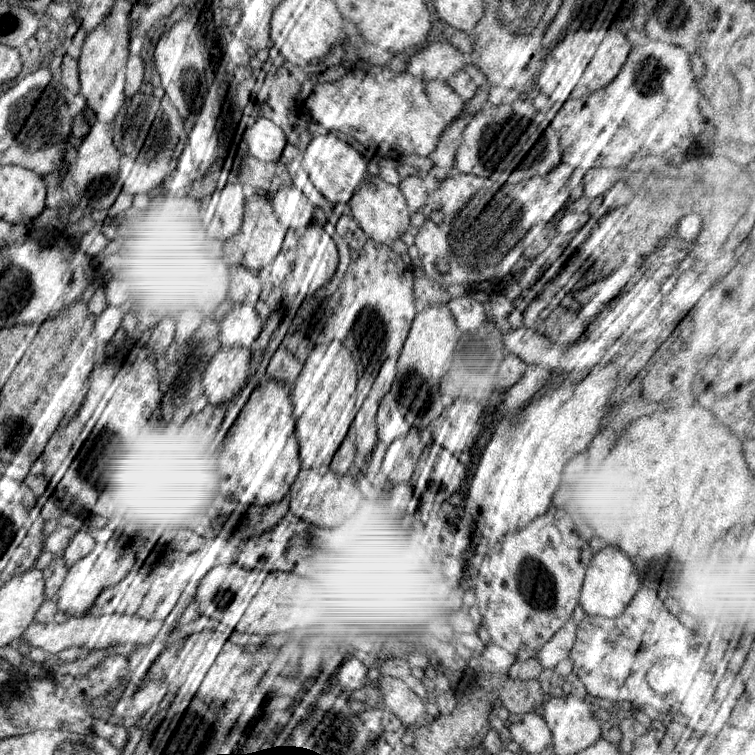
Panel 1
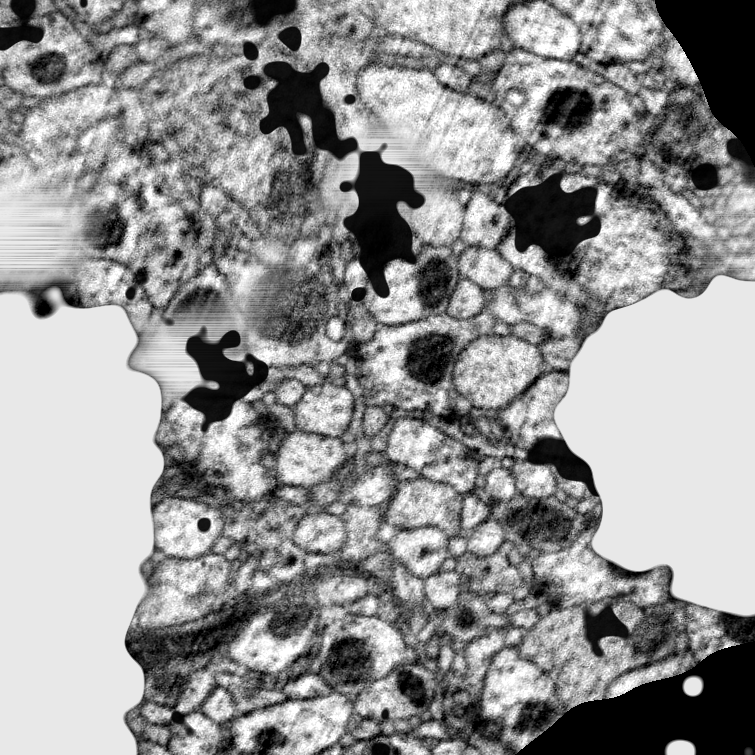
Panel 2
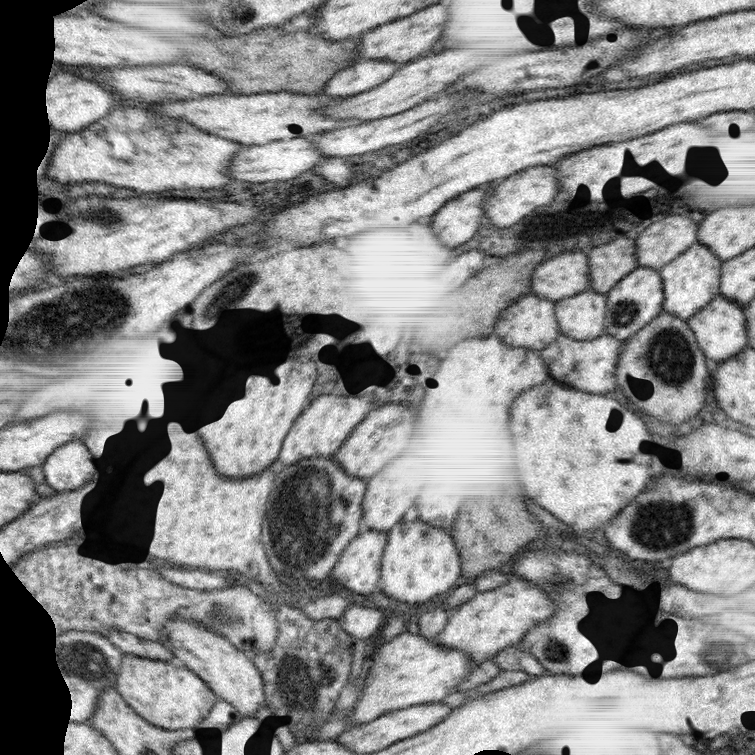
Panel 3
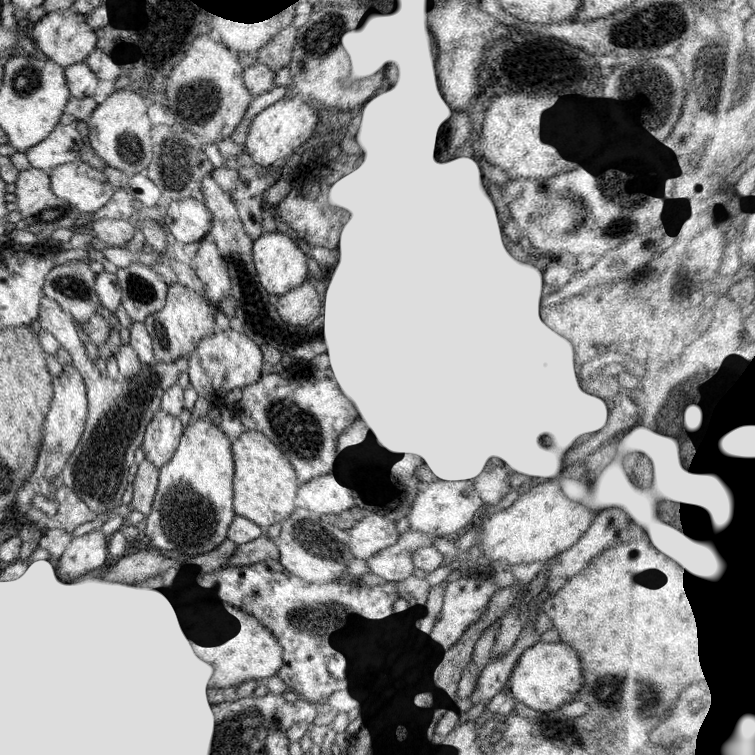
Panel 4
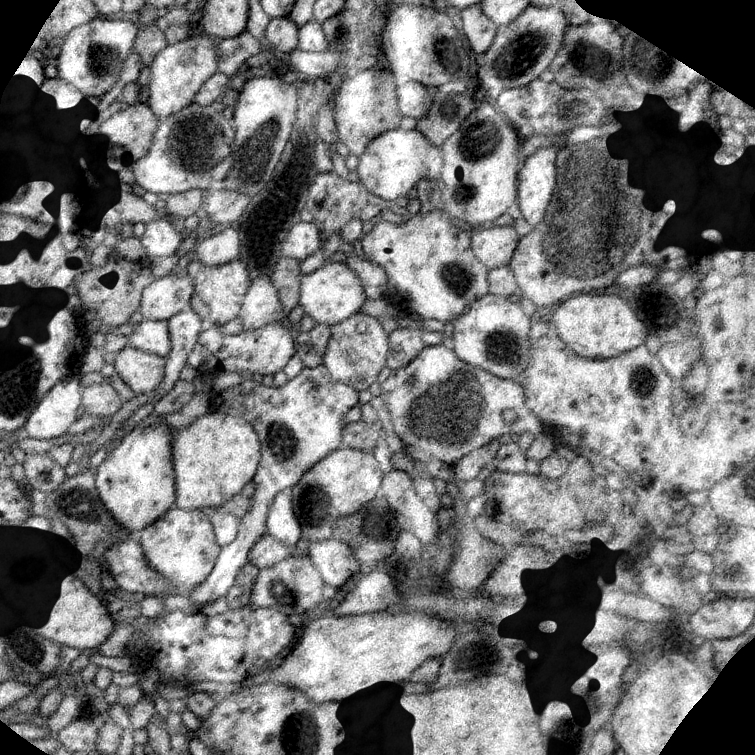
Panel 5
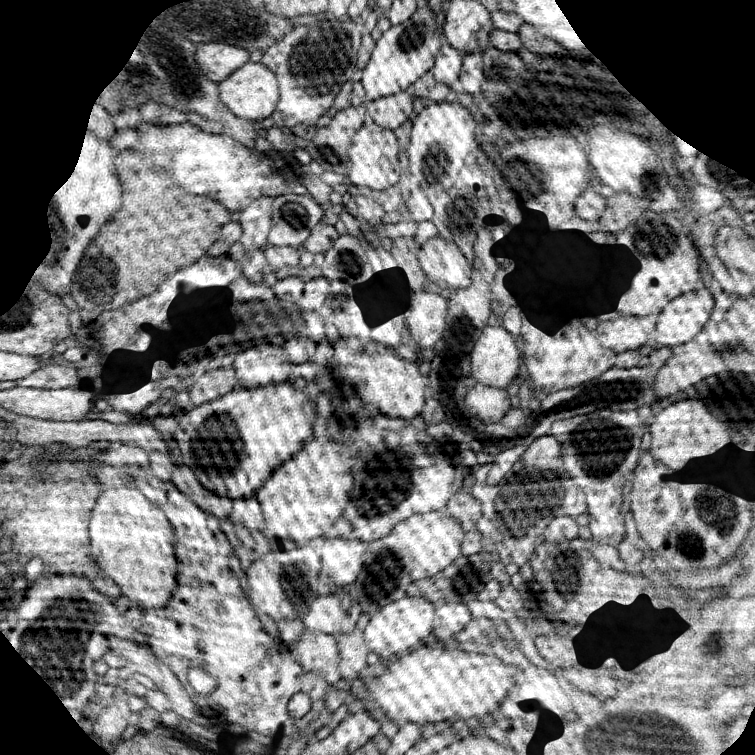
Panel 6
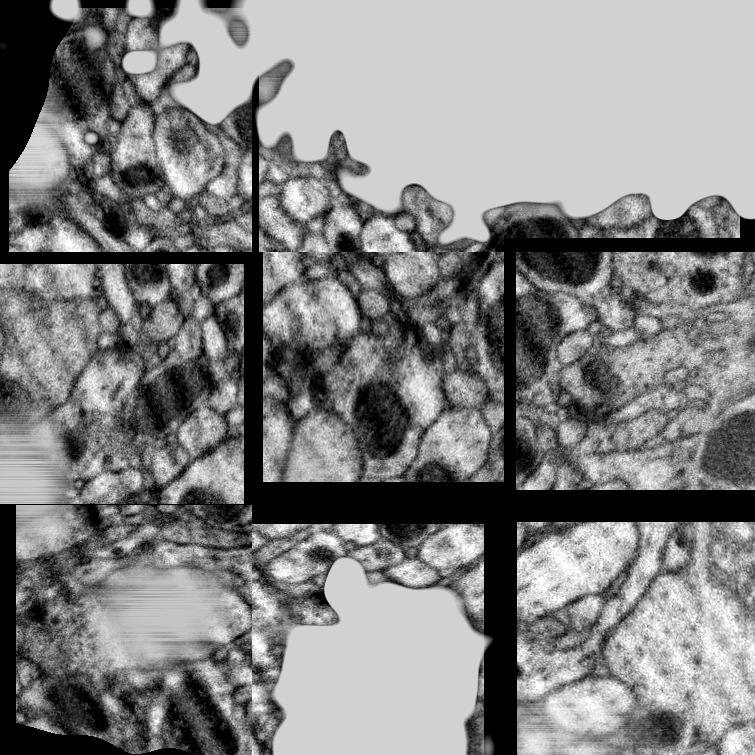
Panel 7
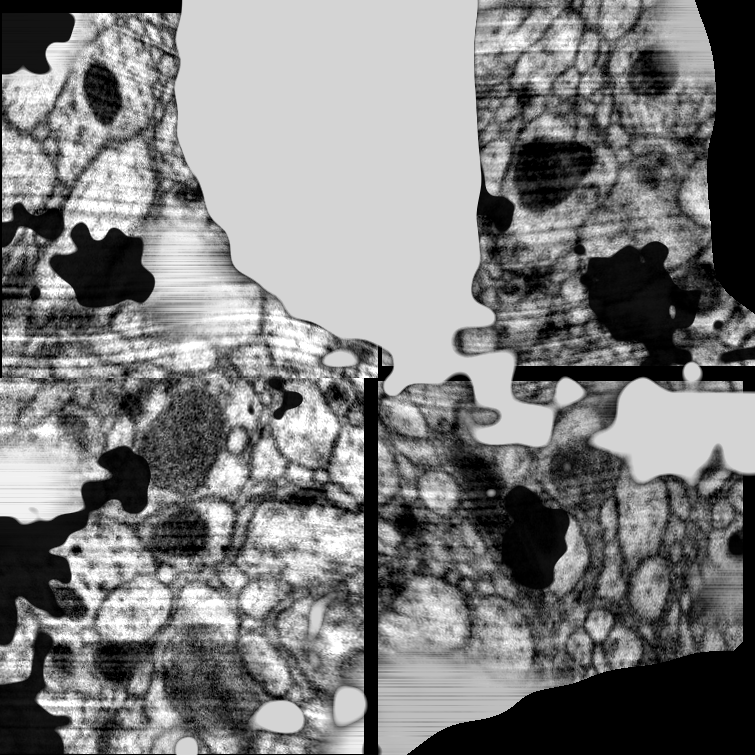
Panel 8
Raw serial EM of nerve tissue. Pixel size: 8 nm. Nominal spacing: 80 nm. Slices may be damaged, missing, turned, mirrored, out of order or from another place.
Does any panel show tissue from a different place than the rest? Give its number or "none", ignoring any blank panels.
3

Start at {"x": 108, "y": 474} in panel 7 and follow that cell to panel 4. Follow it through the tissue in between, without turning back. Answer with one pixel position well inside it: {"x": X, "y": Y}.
{"x": 84, "y": 554}

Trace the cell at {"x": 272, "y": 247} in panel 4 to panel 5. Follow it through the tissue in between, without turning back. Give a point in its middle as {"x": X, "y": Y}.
{"x": 333, "y": 294}

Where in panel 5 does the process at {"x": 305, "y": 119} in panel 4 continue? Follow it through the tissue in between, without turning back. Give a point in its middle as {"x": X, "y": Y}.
{"x": 391, "y": 165}

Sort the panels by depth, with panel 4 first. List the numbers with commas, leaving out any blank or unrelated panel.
4, 6, 7, 2, 1, 8, 5

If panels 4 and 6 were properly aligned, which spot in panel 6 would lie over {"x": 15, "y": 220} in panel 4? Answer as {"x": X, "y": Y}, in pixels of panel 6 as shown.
{"x": 313, "y": 139}

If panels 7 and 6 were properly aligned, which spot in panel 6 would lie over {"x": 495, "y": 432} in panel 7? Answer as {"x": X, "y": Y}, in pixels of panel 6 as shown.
{"x": 459, "y": 553}

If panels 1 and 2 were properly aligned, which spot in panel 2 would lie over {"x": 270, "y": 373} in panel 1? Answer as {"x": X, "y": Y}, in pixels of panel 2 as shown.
{"x": 515, "y": 440}

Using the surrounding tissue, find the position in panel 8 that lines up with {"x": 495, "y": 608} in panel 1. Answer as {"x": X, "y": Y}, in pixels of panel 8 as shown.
{"x": 139, "y": 76}

